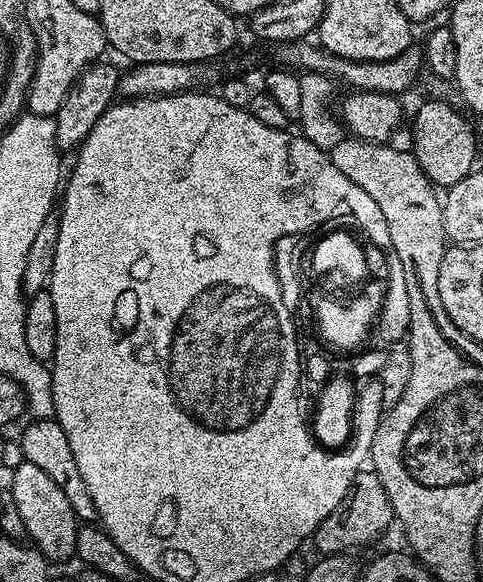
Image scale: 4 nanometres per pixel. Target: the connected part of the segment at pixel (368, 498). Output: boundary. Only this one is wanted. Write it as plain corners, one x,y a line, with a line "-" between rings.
360,468
353,476
349,492
325,520
316,528
313,543
320,551
320,555
347,554
355,552
358,546
367,546
374,538
379,538
390,526
393,526
395,513
389,504
389,496
385,494
385,484
370,468

